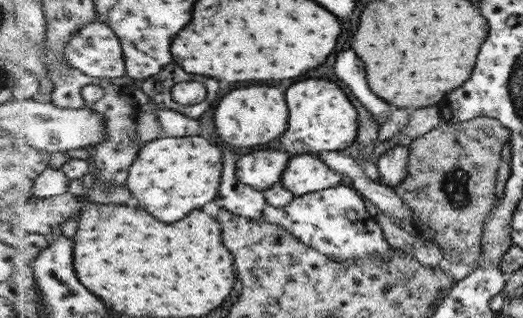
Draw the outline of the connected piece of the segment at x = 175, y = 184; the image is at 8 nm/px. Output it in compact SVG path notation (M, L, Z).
M201 136L157 138L142 148L133 165L128 186L147 212L159 220L179 222L219 196L225 170L223 148Z

